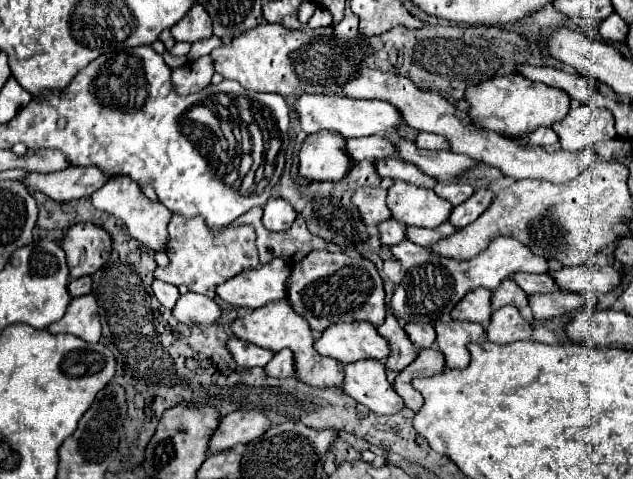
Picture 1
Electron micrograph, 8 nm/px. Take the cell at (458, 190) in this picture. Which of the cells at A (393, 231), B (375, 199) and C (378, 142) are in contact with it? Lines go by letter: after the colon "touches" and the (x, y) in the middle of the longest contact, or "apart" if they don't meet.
A: apart
B: apart
C: apart

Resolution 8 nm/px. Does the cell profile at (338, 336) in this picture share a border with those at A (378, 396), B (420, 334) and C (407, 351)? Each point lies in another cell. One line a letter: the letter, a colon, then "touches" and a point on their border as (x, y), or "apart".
A: touches (363, 359)
B: apart
C: touches (388, 343)

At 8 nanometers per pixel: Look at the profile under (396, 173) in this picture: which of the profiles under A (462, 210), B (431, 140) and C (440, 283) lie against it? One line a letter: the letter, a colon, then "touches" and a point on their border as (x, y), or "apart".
A: apart
B: apart
C: apart

